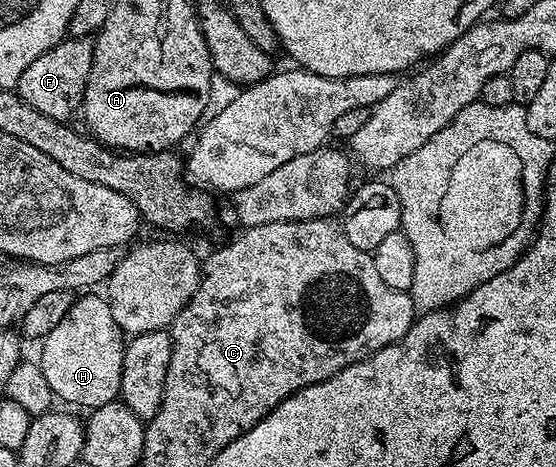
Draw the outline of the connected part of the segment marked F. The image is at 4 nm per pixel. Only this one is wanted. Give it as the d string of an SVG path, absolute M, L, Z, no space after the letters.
M69 36L55 44L55 48L43 52L43 56L27 64L23 76L19 76L17 81L16 94L27 104L31 104L31 108L43 112L43 116L51 116L60 122L72 119L72 114L76 110L78 113L85 101L85 85L93 63L93 43L92 37Z

